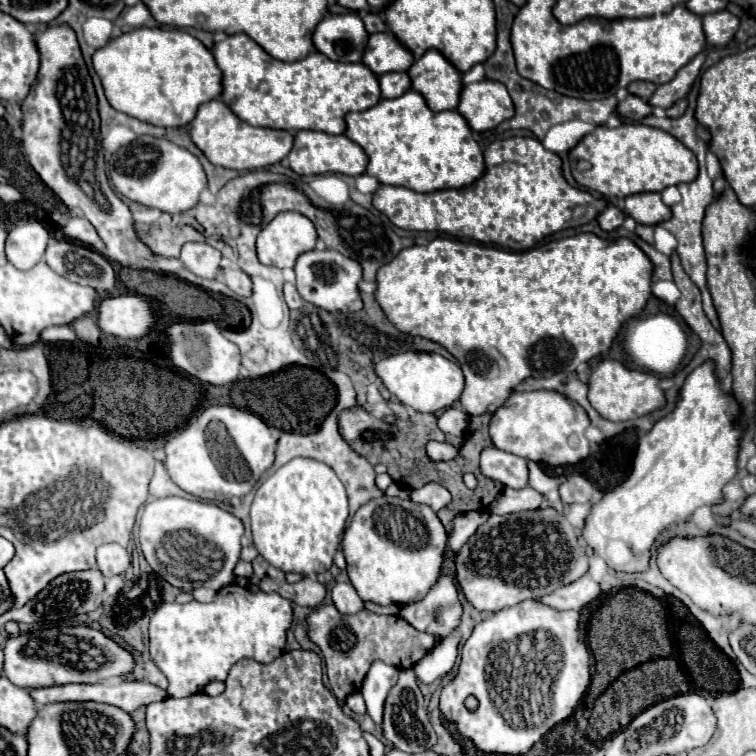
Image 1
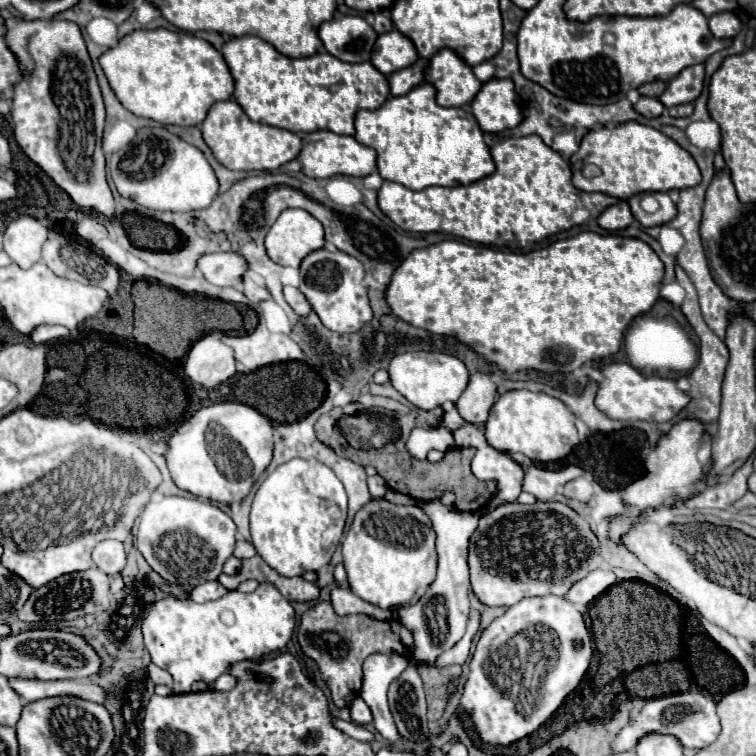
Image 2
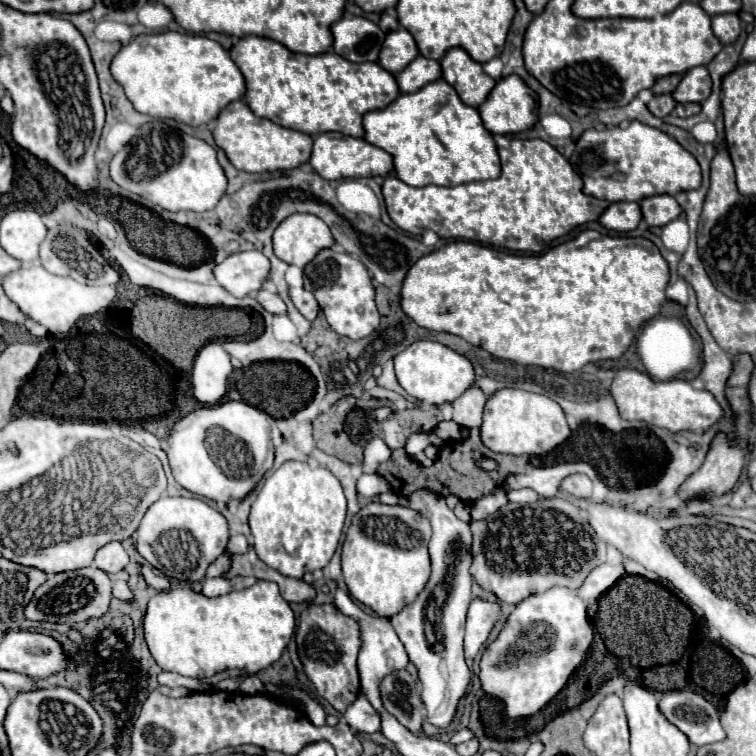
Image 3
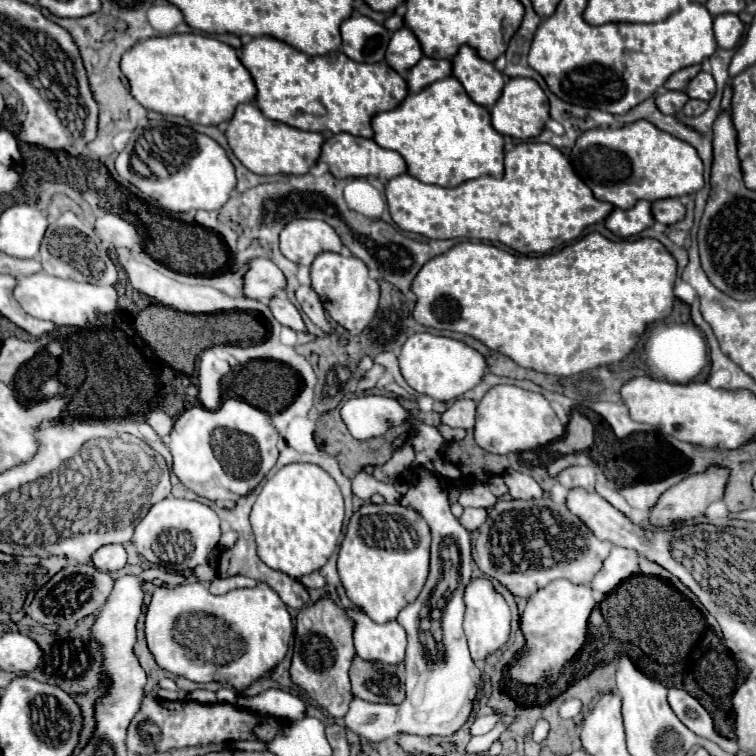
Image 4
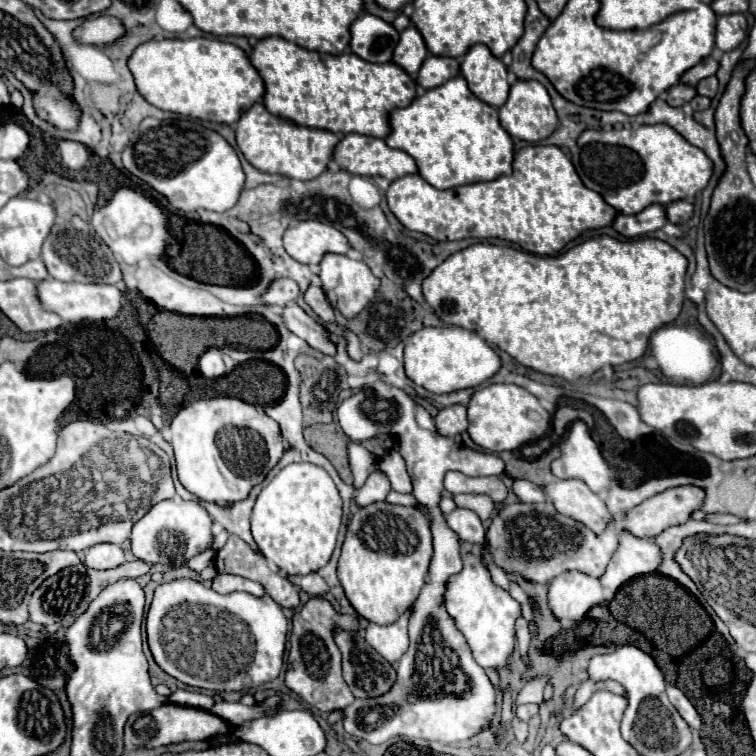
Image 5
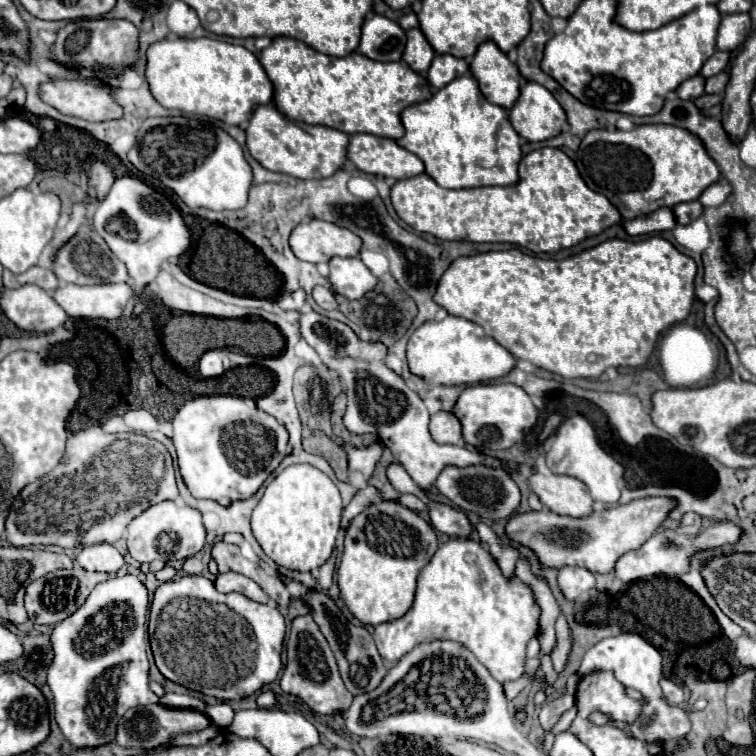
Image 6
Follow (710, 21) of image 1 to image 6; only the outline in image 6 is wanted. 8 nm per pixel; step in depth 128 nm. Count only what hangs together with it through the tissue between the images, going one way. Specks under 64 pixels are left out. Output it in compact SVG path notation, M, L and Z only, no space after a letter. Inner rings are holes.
M728 14L722 18L718 28L718 50L738 48L750 34L750 16L748 14Z

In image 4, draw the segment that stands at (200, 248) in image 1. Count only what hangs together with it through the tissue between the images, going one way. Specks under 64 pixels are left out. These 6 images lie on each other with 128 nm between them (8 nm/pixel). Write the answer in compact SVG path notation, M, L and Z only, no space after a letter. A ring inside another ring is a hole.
M252 260L244 276L244 296L260 302L272 300L278 290L286 288L286 276L270 260Z

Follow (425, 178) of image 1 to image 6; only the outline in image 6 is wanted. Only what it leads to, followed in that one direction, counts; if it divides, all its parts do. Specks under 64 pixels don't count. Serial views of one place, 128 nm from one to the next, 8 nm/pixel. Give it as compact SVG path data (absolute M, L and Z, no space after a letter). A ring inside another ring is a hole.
M460 76L444 88L436 90L430 100L408 106L402 112L402 124L406 128L406 134L398 140L398 144L416 154L424 162L426 174L432 176L442 188L458 190L476 186L514 186L518 182L518 164L522 158L520 136L510 124L508 110L490 104L482 96L474 76Z

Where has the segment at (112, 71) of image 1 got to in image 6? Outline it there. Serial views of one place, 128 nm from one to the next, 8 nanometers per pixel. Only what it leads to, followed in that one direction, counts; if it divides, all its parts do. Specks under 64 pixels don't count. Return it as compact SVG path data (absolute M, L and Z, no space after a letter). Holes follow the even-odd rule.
M164 38L148 48L148 68L146 78L150 82L152 96L166 108L176 108L190 114L200 114L216 120L224 120L226 124L246 124L254 112L254 106L270 104L274 98L274 86L266 76L260 60L246 50L244 46L234 46L228 42L212 40L212 38Z

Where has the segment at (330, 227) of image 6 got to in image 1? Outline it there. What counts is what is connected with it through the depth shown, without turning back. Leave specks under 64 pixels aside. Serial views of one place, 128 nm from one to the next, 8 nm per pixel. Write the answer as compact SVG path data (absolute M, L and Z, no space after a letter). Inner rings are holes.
M280 212L258 236L258 258L262 264L294 268L296 258L316 246L316 228L300 212Z

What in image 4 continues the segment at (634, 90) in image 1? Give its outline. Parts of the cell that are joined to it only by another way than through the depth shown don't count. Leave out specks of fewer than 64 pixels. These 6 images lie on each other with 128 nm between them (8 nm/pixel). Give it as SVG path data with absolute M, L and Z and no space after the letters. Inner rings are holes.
M700 64L682 68L680 72L674 72L674 74L668 78L668 82L664 84L664 88L666 88L666 90L686 90L686 88L688 88L688 82L690 82L700 70L702 70Z

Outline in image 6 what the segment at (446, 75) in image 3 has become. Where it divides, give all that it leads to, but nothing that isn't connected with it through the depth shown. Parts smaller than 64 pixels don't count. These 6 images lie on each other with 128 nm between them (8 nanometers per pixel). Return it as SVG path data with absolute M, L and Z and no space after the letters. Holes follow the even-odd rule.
M494 42L480 44L470 72L488 102L508 110L514 106L520 96L520 70Z

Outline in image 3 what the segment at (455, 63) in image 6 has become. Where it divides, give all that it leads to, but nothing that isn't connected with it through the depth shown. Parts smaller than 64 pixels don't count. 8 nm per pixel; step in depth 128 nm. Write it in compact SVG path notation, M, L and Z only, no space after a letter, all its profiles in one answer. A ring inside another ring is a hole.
M418 56L416 60L412 60L412 64L408 64L408 68L396 74L396 80L402 92L416 92L428 82L434 82L440 78L442 78L440 62L424 58L424 56Z

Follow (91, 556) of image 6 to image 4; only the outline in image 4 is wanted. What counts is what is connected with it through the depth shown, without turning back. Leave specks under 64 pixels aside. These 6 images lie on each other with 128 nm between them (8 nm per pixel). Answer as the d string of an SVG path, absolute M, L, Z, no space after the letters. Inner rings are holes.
M106 544L92 554L92 564L102 572L116 572L126 564L126 550L122 544Z

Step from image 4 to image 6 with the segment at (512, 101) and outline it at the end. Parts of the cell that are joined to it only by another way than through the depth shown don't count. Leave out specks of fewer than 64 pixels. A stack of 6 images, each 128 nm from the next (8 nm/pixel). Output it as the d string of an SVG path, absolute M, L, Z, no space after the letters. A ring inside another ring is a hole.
M526 82L510 110L510 122L522 138L544 142L562 132L566 126L566 112L544 86Z

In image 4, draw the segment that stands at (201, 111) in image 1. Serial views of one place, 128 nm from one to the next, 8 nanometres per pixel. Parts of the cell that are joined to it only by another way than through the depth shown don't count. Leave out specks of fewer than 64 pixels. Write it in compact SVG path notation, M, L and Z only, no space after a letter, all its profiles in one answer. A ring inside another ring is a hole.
M256 102L240 104L236 108L236 114L226 130L226 138L238 160L254 174L296 174L296 176L306 174L318 162L322 144L326 140L324 134L320 132L304 132L284 122L276 122L262 116Z

